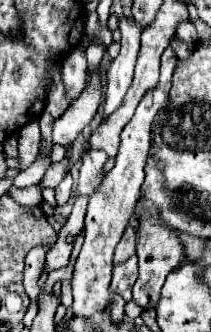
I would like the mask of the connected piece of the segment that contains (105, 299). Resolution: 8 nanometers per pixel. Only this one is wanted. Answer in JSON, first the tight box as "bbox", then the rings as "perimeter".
{"bbox":[73,46,177,316],"perimeter":[[[169,46],[165,48],[161,56],[161,78],[159,84],[143,96],[139,102],[133,120],[123,128],[121,132],[121,146],[117,152],[117,162],[113,170],[107,172],[103,186],[99,188],[97,194],[89,198],[89,208],[85,216],[85,244],[75,260],[75,270],[73,270],[73,314],[75,316],[93,316],[97,310],[107,308],[111,302],[111,276],[113,276],[113,250],[117,242],[121,240],[123,230],[129,224],[129,218],[135,212],[135,204],[139,200],[139,188],[143,184],[143,168],[149,156],[149,144],[151,144],[151,126],[153,118],[165,104],[169,102],[169,88],[171,88],[171,78],[173,78],[173,68],[177,64],[177,54]]]}

